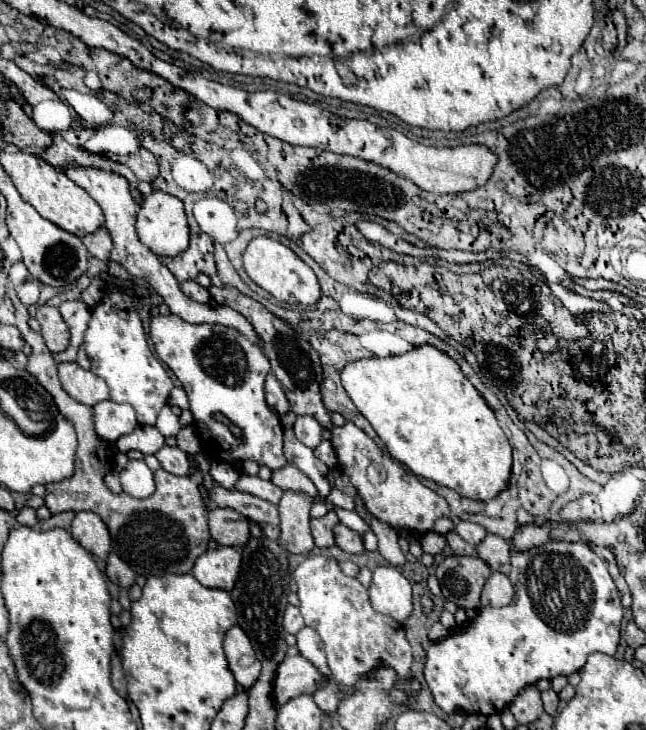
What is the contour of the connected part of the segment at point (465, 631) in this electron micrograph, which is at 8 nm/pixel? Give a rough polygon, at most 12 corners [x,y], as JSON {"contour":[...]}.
{"contour":[[588,544],[512,556],[516,598],[428,648],[444,712],[616,652],[624,608]]}

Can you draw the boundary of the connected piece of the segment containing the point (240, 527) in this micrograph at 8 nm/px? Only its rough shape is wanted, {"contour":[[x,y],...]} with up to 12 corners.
{"contour":[[212,508],[210,536],[222,546],[242,548],[250,522],[232,508]]}

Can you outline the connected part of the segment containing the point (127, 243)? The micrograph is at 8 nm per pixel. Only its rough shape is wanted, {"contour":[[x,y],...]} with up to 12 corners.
{"contour":[[64,168],[102,208],[116,260],[142,276],[172,314],[222,324],[260,346],[252,324],[228,306],[188,298],[136,236],[128,180]]}

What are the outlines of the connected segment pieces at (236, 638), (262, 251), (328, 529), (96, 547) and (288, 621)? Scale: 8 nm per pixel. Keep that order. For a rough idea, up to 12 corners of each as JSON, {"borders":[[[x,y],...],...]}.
{"borders":[[[232,626],[224,640],[236,682],[248,690],[260,662],[248,636]],[[256,236],[246,274],[278,302],[314,306],[316,274],[288,246]],[[328,510],[312,518],[312,538],[318,548],[334,546],[338,516]],[[78,512],[72,538],[100,560],[110,554],[110,534],[94,512]],[[288,604],[284,630],[288,634],[304,628],[300,610]]]}

